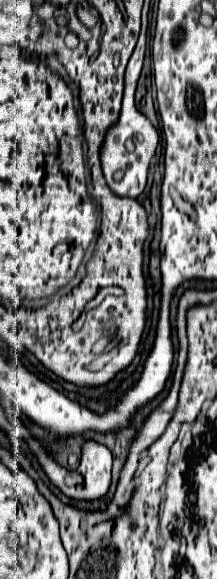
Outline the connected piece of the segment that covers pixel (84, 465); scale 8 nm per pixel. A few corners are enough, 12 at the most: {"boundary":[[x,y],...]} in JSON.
{"boundary":[[30,436],[28,452],[64,496],[106,498],[112,454],[88,440],[78,470],[58,466]]}

